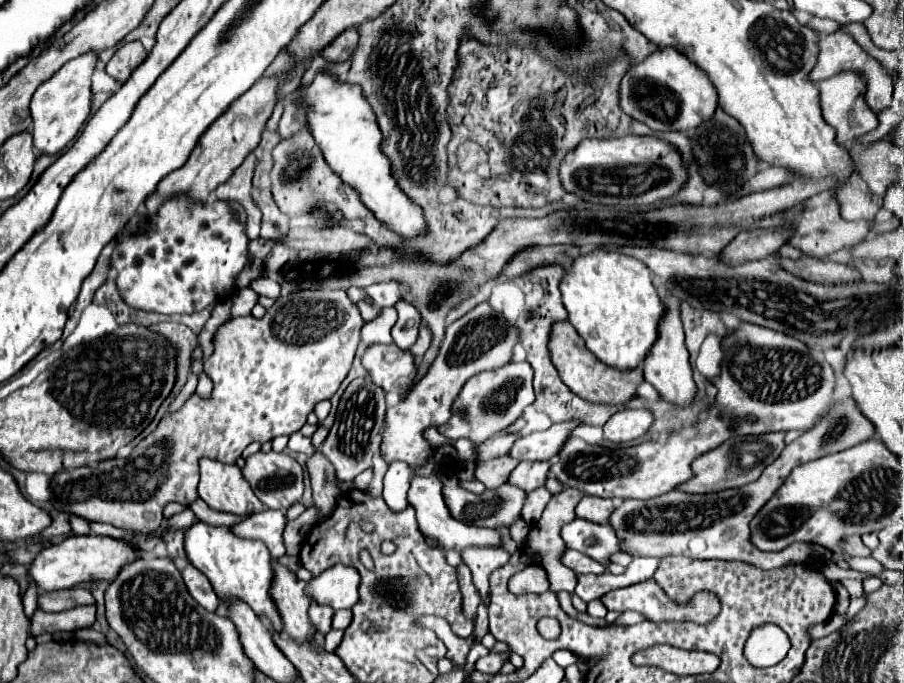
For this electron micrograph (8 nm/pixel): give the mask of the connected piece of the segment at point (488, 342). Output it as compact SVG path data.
M480 303L462 319L452 323L446 329L438 357L432 363L428 375L414 387L414 391L404 401L388 409L386 425L382 433L382 447L380 447L382 457L388 463L400 459L410 463L412 467L424 465L432 451L430 443L422 437L424 429L428 425L438 427L446 423L450 417L448 409L452 407L452 401L458 397L464 381L486 369L498 369L510 363L512 349L518 343L520 343L518 329L514 325L508 325L508 321L500 313L496 313L488 303Z

